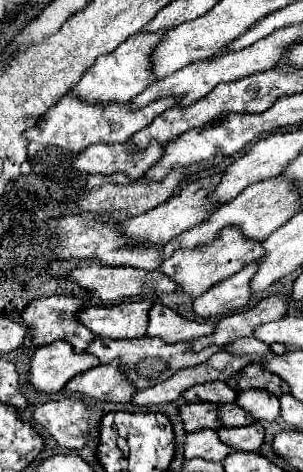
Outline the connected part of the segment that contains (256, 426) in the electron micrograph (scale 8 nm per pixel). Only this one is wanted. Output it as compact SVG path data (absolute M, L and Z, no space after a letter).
M251 423L245 427L233 427L233 429L221 427L217 429L217 435L233 451L257 451L265 437L265 431L261 433L261 429L263 429L261 423Z

